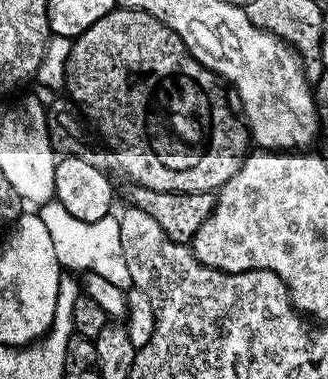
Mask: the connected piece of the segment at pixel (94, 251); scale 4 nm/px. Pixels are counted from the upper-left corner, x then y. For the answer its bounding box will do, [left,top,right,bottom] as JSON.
[38,200,131,290]

